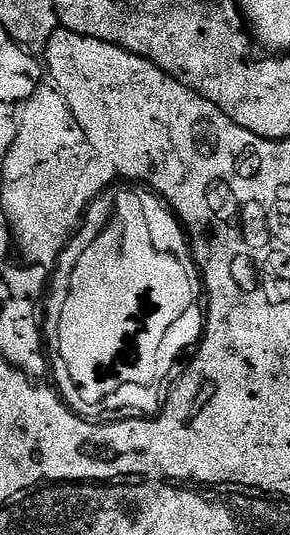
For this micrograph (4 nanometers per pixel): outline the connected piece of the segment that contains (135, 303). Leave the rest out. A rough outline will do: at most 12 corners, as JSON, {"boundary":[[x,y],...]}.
{"boundary":[[119,194],[63,315],[97,418],[159,400],[195,338],[195,270],[147,194]]}

